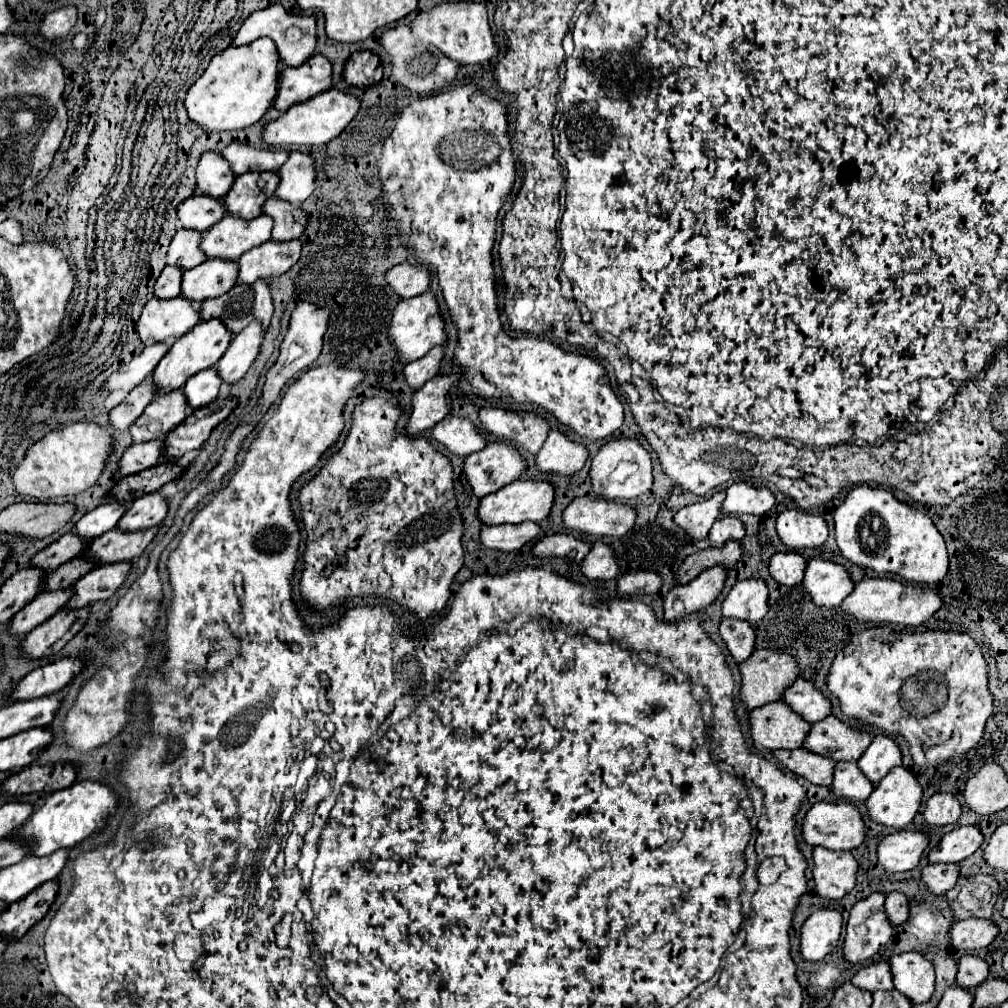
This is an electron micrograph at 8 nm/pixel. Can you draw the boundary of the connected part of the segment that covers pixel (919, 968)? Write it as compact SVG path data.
M905 952L889 960L895 990L905 994L913 1004L923 1004L933 994L933 964L919 952Z

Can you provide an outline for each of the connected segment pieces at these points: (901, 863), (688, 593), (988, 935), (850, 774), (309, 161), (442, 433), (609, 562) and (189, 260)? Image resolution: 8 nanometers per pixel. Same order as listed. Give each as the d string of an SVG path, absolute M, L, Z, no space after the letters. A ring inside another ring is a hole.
M901 830L895 834L889 834L881 840L877 848L879 864L887 872L905 872L919 864L919 858L923 850L927 848L929 838L921 832L909 832Z
M713 566L709 570L703 570L701 576L691 580L689 584L673 586L663 602L665 620L675 622L685 618L687 614L707 608L721 594L725 576L727 576L725 568Z
M979 918L955 922L949 930L951 946L959 952L973 952L985 948L993 942L997 934L999 930L993 926L991 920L979 920Z
M837 762L831 790L835 792L837 798L859 802L873 792L873 784L863 776L855 762Z
M291 152L287 162L277 172L279 172L279 188L275 190L275 196L299 208L301 202L313 192L315 180L313 156L309 152Z
M459 416L443 418L431 428L431 436L457 456L469 456L473 452L479 452L487 444L485 438L473 426L473 422L469 418Z
M595 542L581 564L581 572L591 582L605 582L619 576L619 566L607 544Z
M177 230L167 250L167 264L181 270L189 270L205 262L205 254L199 250L201 234L193 230Z

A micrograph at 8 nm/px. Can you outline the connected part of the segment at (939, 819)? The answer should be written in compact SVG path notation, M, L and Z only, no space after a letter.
M933 794L927 800L927 806L923 810L925 822L929 826L947 826L955 824L961 816L961 804L953 798L953 794Z

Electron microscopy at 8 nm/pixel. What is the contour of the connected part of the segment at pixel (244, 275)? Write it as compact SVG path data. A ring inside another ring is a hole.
M269 240L267 244L263 244L263 248L253 248L251 252L247 252L247 256L241 256L237 260L239 266L237 284L251 284L257 278L269 280L273 276L281 276L299 260L299 252L301 240L289 242Z

